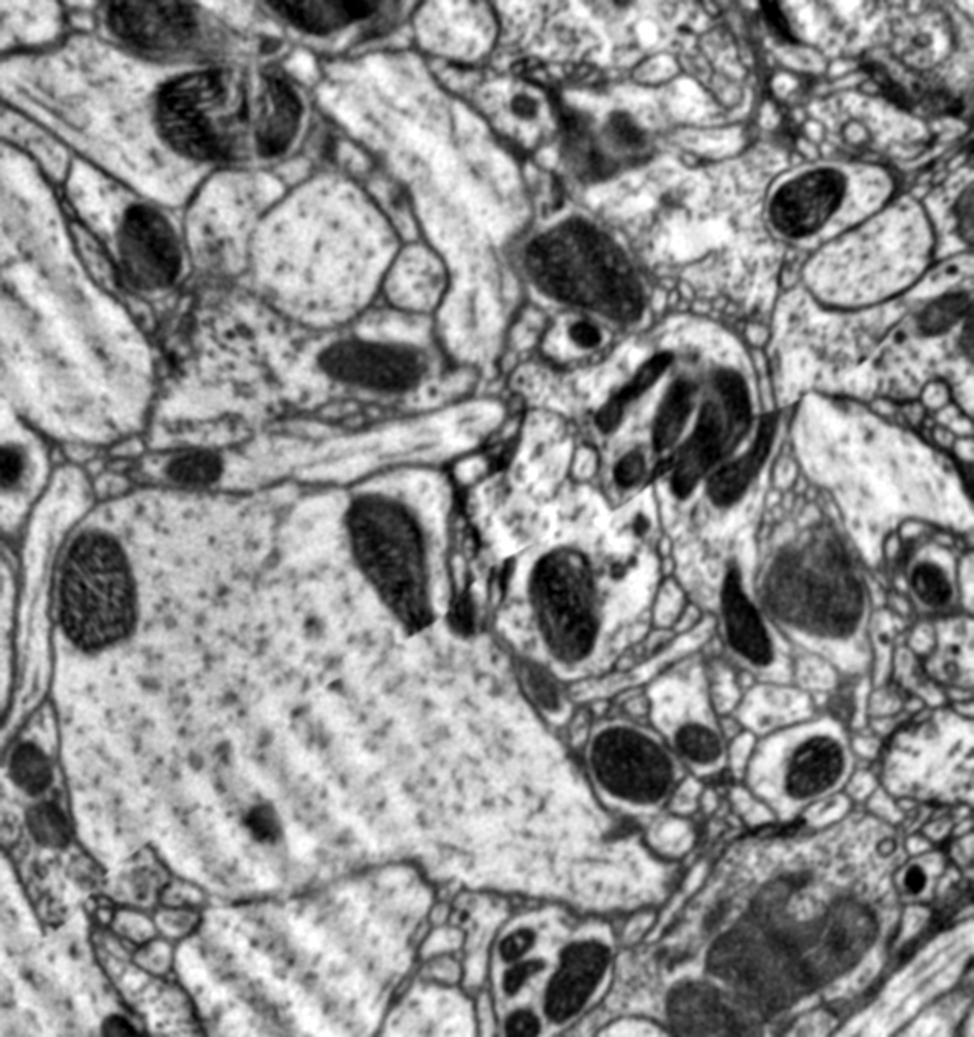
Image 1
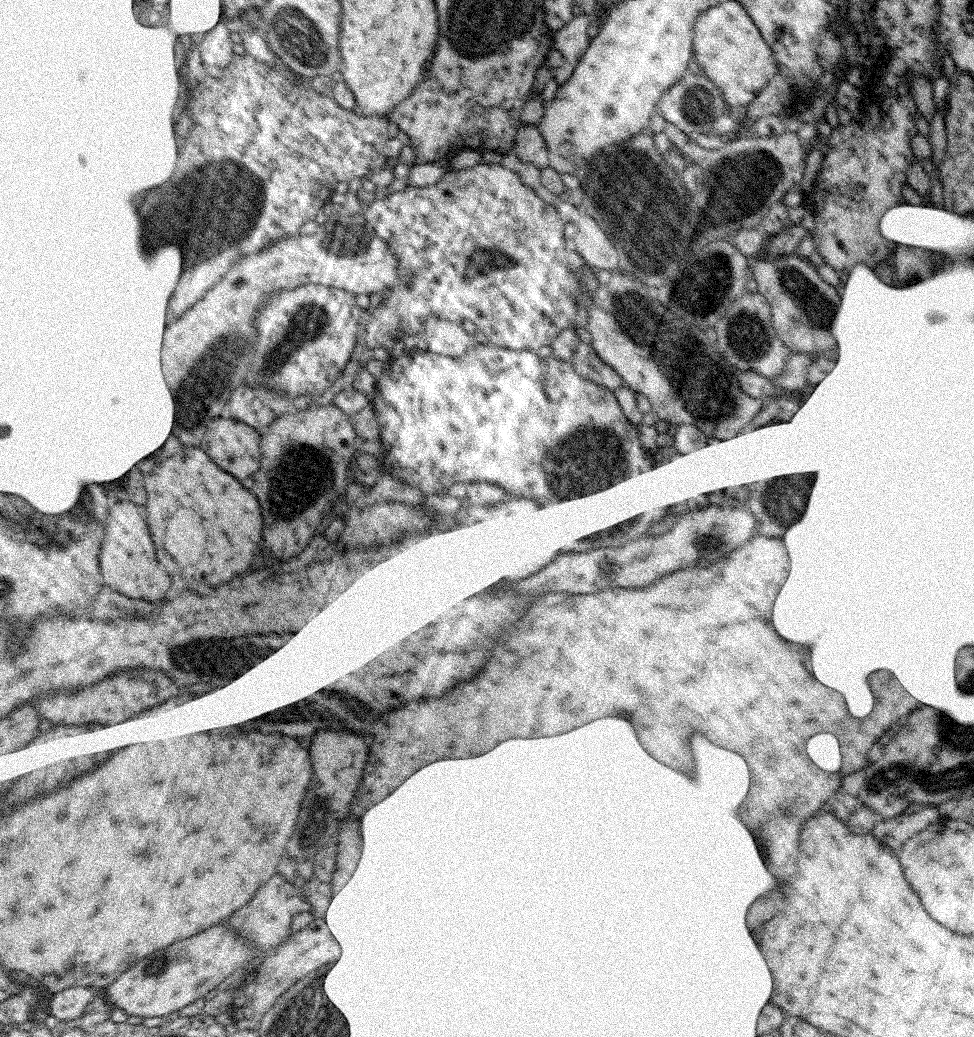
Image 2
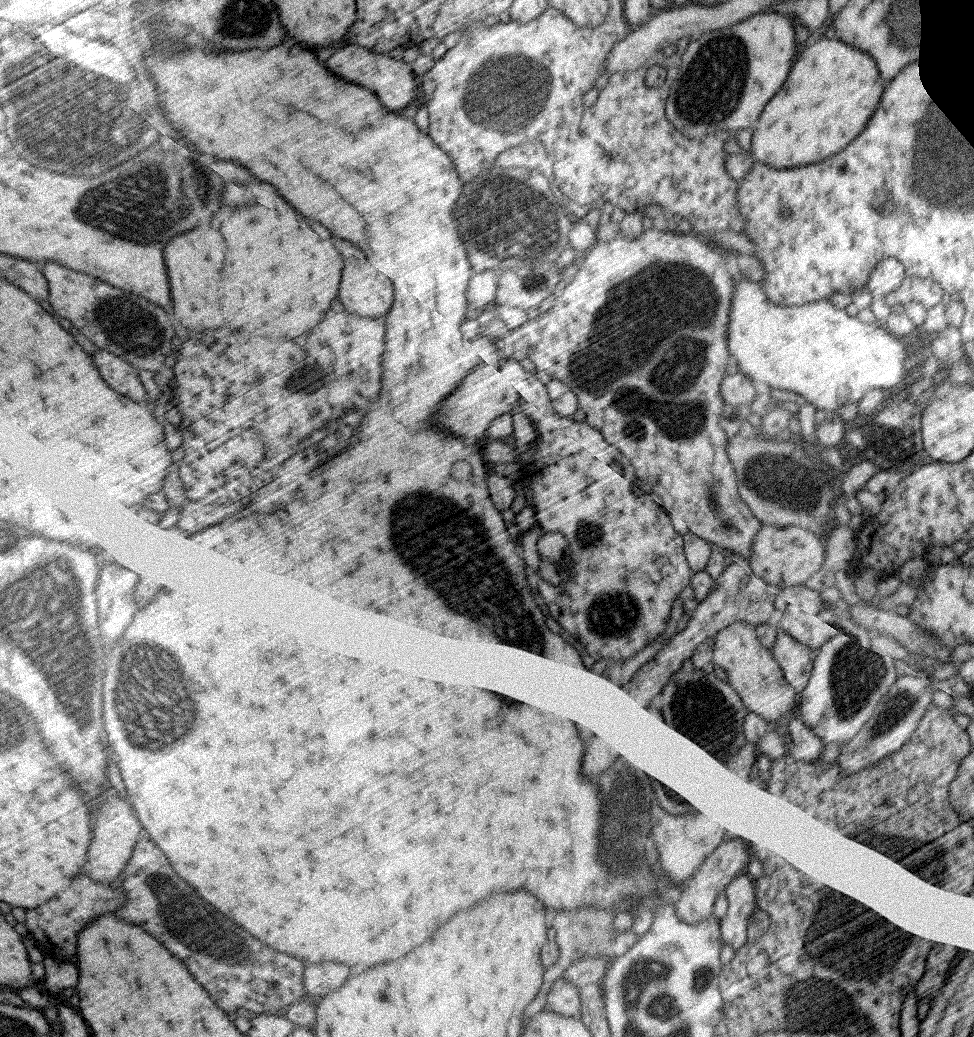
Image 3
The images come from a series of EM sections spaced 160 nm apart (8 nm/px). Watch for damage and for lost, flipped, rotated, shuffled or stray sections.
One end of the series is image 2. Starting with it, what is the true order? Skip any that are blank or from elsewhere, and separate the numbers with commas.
2, 1, 3

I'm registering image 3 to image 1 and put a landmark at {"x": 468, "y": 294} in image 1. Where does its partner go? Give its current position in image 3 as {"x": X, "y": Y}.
{"x": 396, "y": 270}

